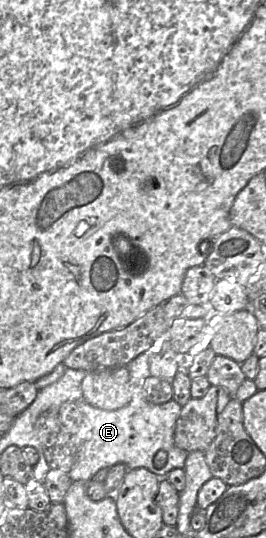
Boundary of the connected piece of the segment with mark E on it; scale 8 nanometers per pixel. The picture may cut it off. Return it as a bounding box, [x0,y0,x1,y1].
[68,385,186,482]

